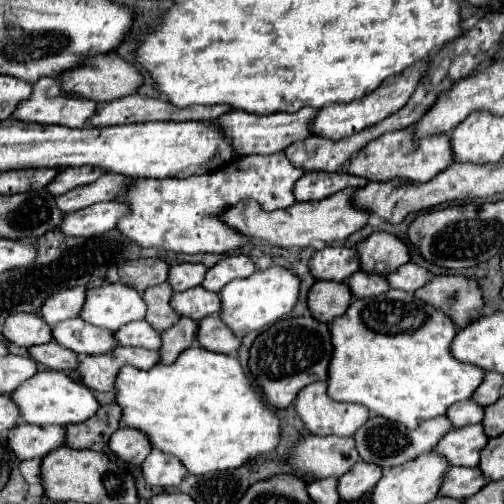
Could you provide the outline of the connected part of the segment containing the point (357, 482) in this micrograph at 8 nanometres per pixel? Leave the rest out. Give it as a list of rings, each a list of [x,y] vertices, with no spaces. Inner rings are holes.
[[[356,462],[342,478],[338,478],[338,496],[342,500],[358,500],[364,492],[370,492],[380,480],[382,470],[376,464]]]

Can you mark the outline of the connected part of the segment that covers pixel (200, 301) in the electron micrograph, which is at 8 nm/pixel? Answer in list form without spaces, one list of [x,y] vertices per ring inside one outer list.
[[[194,286],[190,290],[178,292],[172,296],[172,308],[183,317],[200,320],[220,310],[220,296],[204,290],[202,286]]]

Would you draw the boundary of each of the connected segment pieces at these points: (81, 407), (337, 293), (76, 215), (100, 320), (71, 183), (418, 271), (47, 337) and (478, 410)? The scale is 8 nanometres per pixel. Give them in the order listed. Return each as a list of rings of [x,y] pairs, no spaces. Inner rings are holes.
[[[44,370],[28,378],[20,388],[16,388],[16,392],[10,394],[10,398],[20,408],[20,418],[36,426],[78,424],[94,416],[98,410],[98,402],[94,394],[90,392],[90,388],[86,388],[80,382],[74,382],[70,376],[66,376],[64,372],[56,372],[56,370]]]
[[[314,282],[308,290],[306,304],[312,318],[320,322],[332,322],[342,316],[352,302],[352,294],[344,282]]]
[[[124,200],[100,202],[92,208],[84,208],[80,212],[70,212],[64,216],[60,230],[70,236],[96,236],[116,228],[116,220],[128,212],[128,204]]]
[[[102,284],[86,292],[84,308],[80,318],[98,328],[108,328],[116,332],[132,320],[142,320],[146,314],[146,304],[134,288],[124,284]]]
[[[82,166],[82,168],[68,168],[68,170],[62,170],[58,172],[58,176],[52,180],[52,184],[46,186],[46,190],[52,194],[52,196],[60,196],[72,188],[78,188],[78,186],[86,186],[86,184],[92,184],[94,180],[98,180],[104,172],[98,168],[98,176],[96,176],[96,168],[90,168],[90,166]]]
[[[408,262],[404,266],[400,266],[396,272],[390,272],[386,276],[390,288],[396,290],[406,290],[406,292],[414,292],[416,288],[422,288],[428,280],[430,280],[430,272]]]
[[[36,314],[8,316],[2,328],[2,334],[10,344],[24,346],[24,348],[30,348],[36,344],[48,344],[52,340],[50,326],[44,320],[40,320],[40,316]]]
[[[464,400],[460,404],[452,404],[452,408],[448,408],[446,412],[446,418],[452,422],[452,426],[460,428],[468,424],[478,424],[482,420],[482,412],[484,412],[482,406],[478,406],[472,400]]]

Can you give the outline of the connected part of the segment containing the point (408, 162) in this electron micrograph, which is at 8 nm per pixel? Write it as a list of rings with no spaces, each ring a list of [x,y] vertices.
[[[412,128],[396,130],[372,140],[356,158],[350,160],[348,172],[364,176],[372,182],[388,182],[392,178],[408,178],[414,182],[426,182],[452,164],[452,150],[448,148],[448,136],[428,136],[428,140],[412,140]]]

